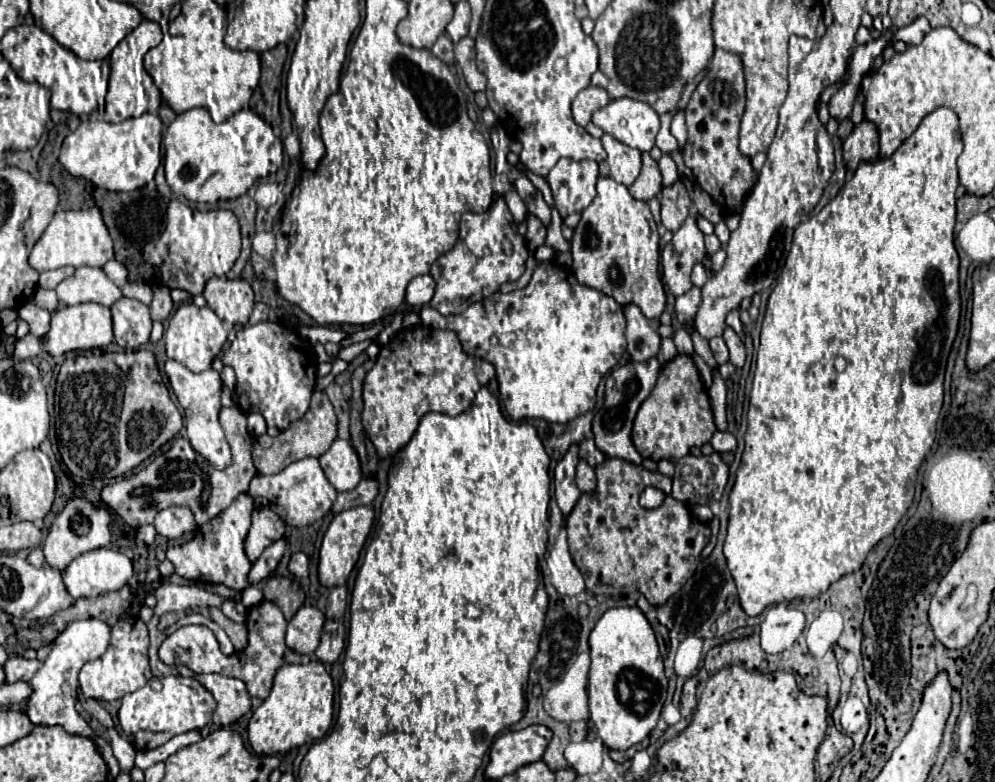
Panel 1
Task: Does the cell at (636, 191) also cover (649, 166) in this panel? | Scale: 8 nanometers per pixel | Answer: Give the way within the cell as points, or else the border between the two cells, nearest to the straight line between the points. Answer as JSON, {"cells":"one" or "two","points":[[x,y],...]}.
{"cells":"one","points":[[645,179]]}

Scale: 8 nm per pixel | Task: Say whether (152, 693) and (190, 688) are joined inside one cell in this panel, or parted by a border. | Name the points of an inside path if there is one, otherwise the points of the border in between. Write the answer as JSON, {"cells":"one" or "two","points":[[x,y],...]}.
{"cells":"one","points":[[168,698],[171,691]]}

